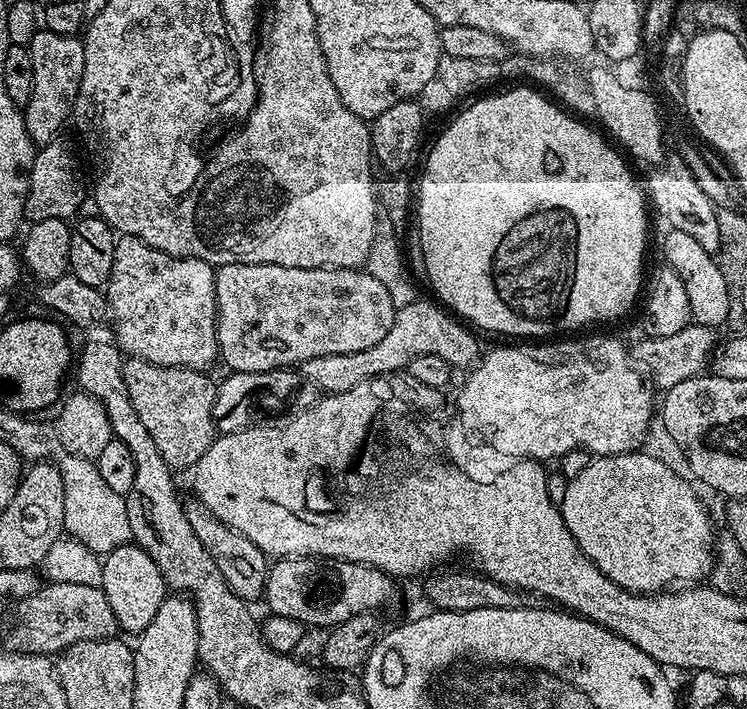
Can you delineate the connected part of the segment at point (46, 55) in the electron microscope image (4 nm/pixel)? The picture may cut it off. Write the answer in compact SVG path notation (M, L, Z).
M38 30L26 47L30 58L34 58L34 90L30 90L30 102L22 108L24 125L33 145L43 146L57 139L61 135L60 127L69 123L82 82L84 42L80 36Z

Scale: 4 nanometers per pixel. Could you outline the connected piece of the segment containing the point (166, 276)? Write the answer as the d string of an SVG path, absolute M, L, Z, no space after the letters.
M121 235L116 241L114 266L110 270L110 278L106 285L106 308L110 313L110 320L112 316L112 328L116 331L115 343L121 353L127 354L129 357L145 360L146 362L154 362L158 366L178 366L179 368L189 368L199 372L211 369L211 364L217 363L220 355L220 346L218 334L216 333L216 268L204 260L171 256L162 250L154 250L154 246L150 246L138 238Z

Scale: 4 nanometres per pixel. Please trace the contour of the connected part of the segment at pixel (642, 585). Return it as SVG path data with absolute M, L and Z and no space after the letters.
M637 450L623 452L617 456L596 456L588 463L586 470L582 470L582 474L571 477L565 484L568 485L564 488L564 497L559 497L558 507L574 542L578 542L581 550L590 557L594 566L598 566L598 570L602 570L602 574L606 574L606 578L610 578L615 584L625 588L627 592L637 594L662 592L673 586L683 585L685 582L703 581L712 572L714 568L714 527L712 528L712 520L708 517L708 512L704 509L699 494L691 488L693 485L689 481L674 474L670 466L666 466L664 461L660 461L651 451Z

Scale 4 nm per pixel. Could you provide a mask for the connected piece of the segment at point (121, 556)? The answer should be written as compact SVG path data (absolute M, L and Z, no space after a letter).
M134 542L118 546L103 557L100 589L106 594L106 602L110 602L110 610L114 610L117 625L132 634L138 634L150 626L166 595L166 585L154 558L150 558L150 554Z

